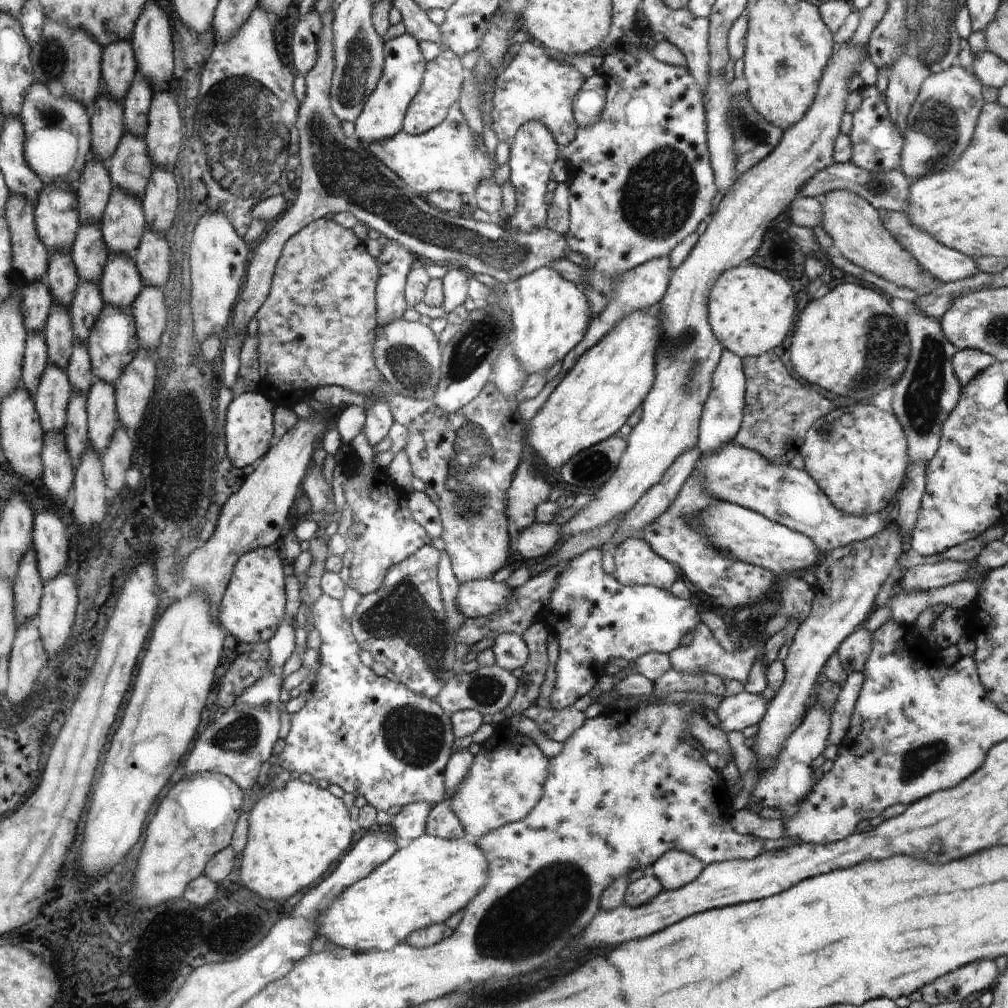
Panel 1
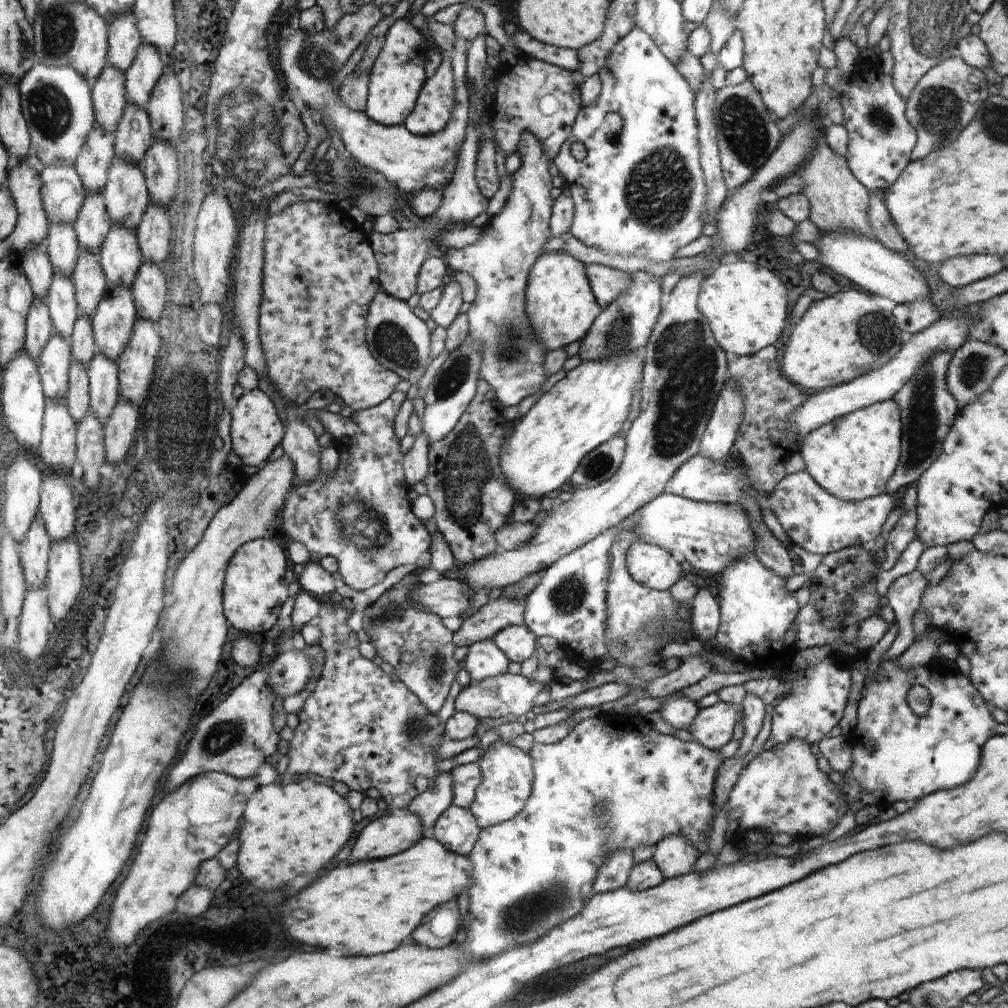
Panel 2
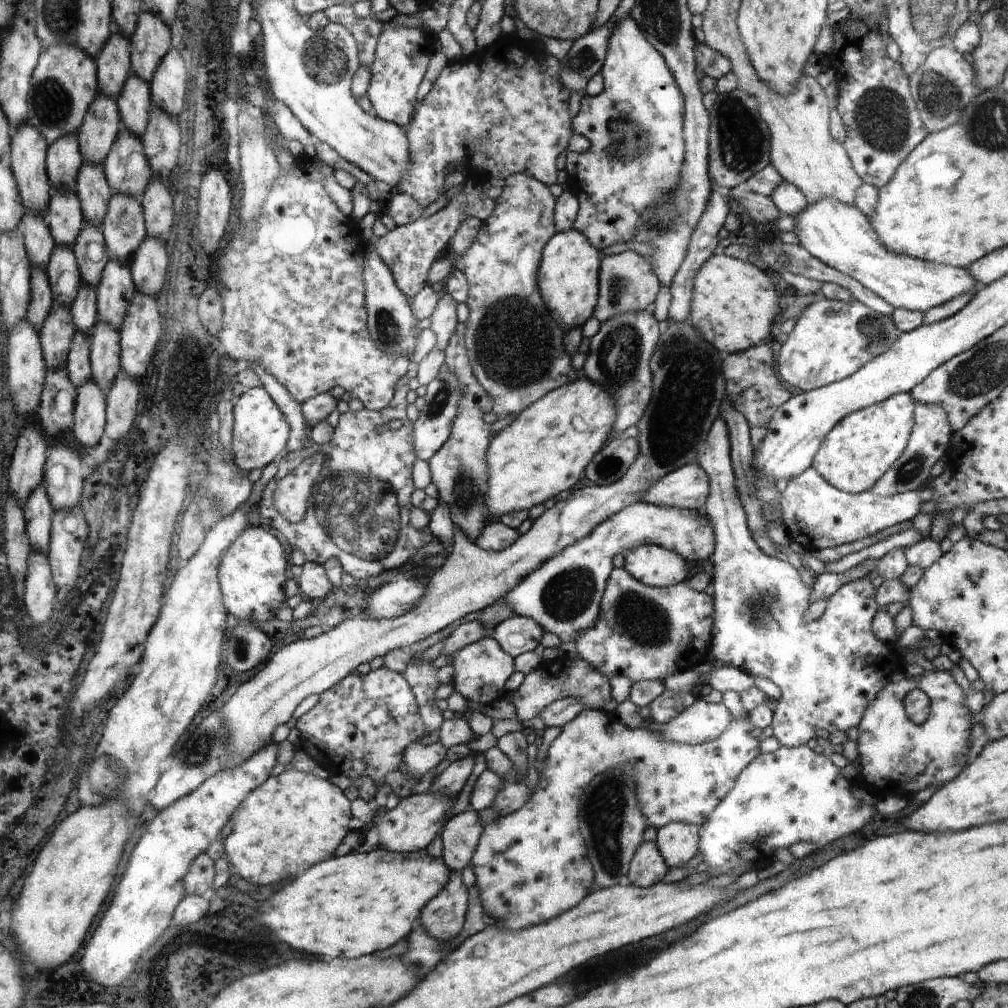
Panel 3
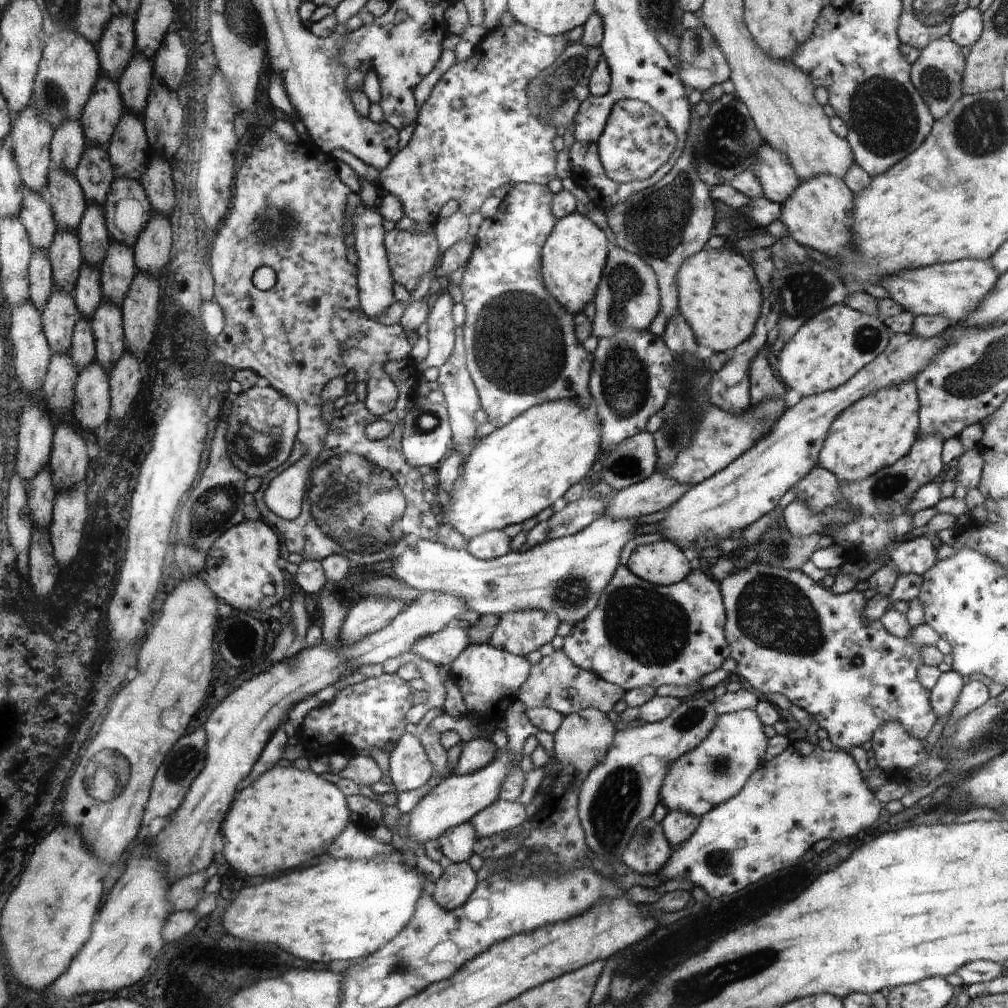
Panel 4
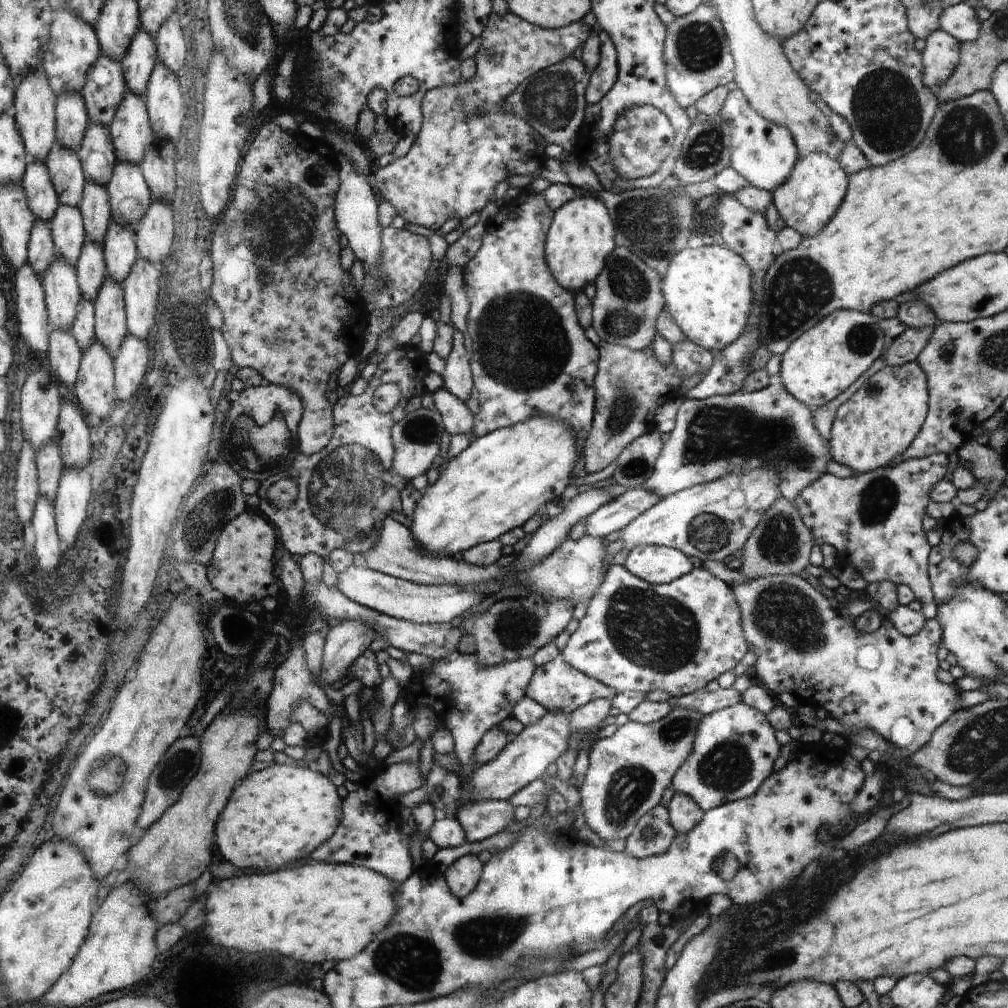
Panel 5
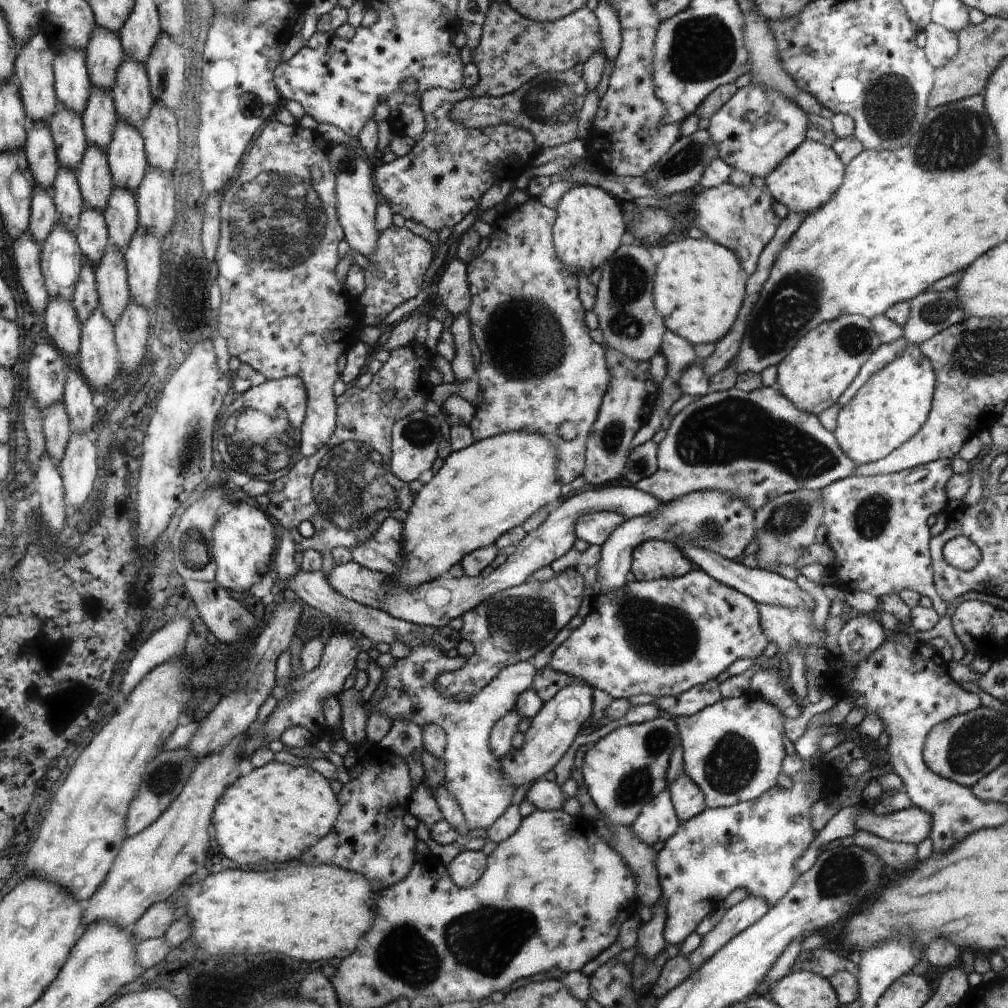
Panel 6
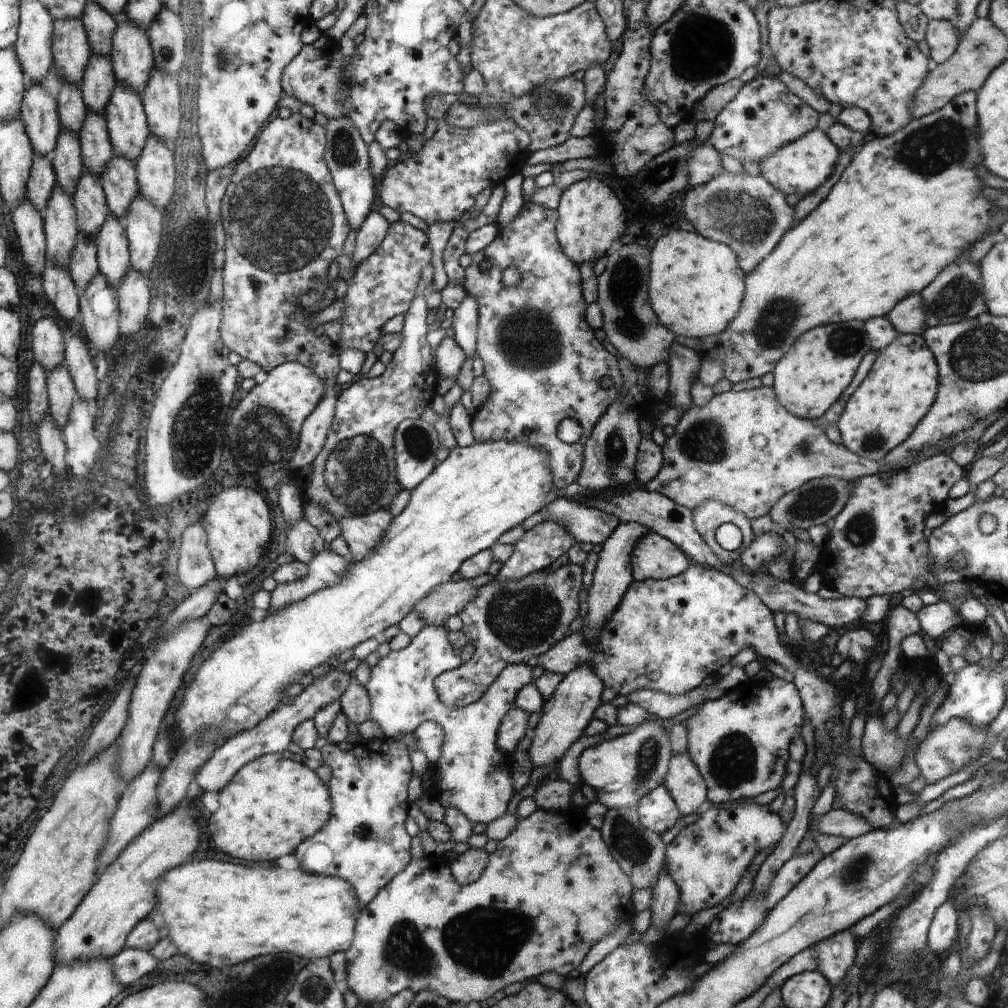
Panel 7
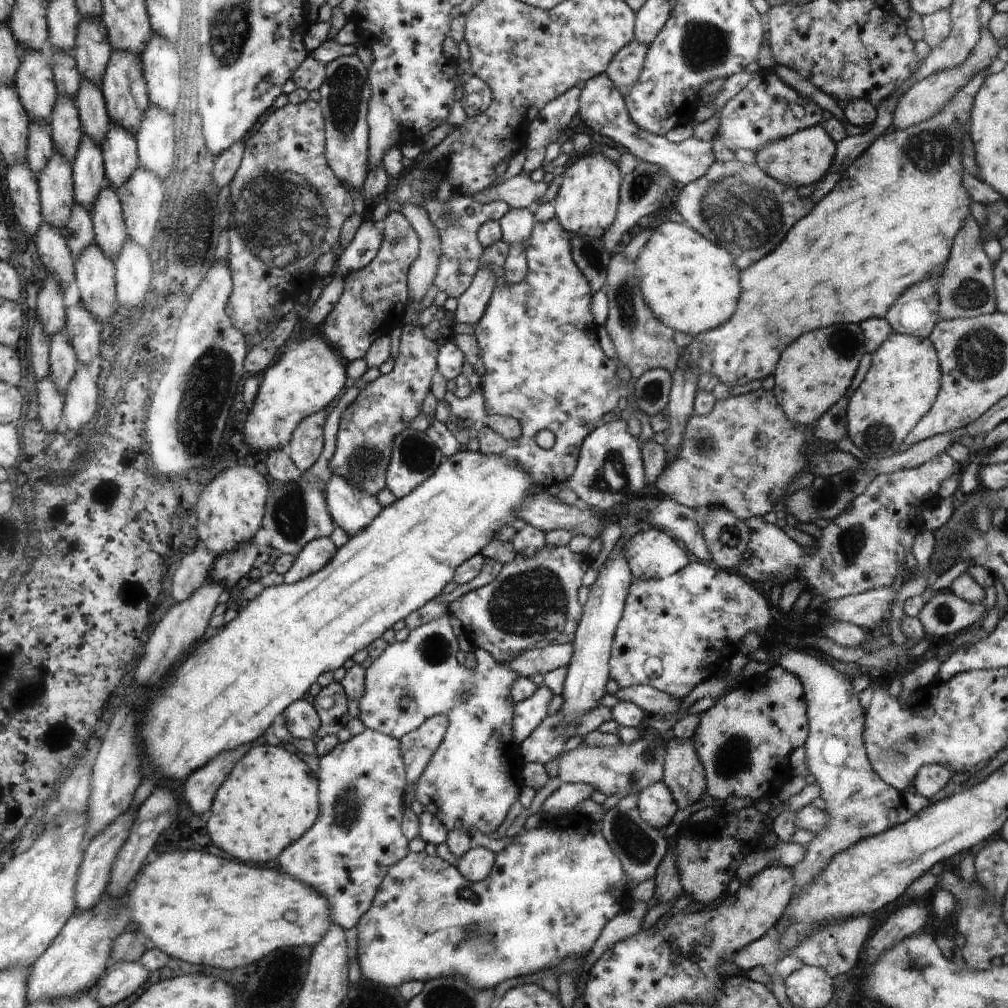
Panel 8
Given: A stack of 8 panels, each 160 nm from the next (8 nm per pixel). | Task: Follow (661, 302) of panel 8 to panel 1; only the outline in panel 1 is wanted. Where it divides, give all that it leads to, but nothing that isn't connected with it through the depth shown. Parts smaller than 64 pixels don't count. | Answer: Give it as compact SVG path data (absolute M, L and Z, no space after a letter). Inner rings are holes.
M746 263L723 272L709 297L709 323L724 349L740 358L765 355L784 342L796 321L797 300L788 281L773 270Z

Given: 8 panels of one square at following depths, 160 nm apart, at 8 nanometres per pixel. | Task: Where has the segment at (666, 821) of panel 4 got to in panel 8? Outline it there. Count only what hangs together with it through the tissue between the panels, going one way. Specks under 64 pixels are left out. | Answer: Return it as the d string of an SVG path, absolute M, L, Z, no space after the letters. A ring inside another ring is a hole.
M677 737L665 748L664 779L680 809L688 808L704 798L702 767L704 766L694 740L680 741Z

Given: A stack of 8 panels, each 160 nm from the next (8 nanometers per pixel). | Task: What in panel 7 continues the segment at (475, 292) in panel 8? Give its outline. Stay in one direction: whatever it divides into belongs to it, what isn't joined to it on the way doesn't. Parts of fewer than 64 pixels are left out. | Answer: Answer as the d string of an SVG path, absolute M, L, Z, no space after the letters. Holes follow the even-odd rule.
M468 294L457 306L452 318L455 330L454 339L460 345L467 359L474 358L474 352L477 351L474 350L474 346L477 346L476 328L479 327L480 318L480 316L476 316L476 312L479 312L478 308L477 298Z

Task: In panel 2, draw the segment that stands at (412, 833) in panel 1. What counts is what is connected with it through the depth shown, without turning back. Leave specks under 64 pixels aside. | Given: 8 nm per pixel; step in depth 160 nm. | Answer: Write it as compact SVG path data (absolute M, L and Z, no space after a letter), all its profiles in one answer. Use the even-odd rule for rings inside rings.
M441 773L437 776L437 783L428 791L418 795L409 806L409 813L417 814L424 824L424 830L432 828L438 818L453 806L453 789L451 788L450 773Z

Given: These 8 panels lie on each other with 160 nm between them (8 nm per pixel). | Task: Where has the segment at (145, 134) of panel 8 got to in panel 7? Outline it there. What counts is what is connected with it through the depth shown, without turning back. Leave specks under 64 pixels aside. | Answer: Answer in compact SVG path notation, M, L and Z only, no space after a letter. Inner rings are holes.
M150 134L136 165L140 194L164 210L175 196L175 156L172 149Z

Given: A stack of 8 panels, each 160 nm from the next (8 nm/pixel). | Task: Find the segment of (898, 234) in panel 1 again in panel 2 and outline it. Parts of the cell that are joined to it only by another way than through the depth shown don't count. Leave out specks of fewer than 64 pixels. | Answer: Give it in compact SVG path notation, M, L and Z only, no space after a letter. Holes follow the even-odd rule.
M958 255L942 260L937 273L946 284L959 289L999 273L1004 267L998 255Z

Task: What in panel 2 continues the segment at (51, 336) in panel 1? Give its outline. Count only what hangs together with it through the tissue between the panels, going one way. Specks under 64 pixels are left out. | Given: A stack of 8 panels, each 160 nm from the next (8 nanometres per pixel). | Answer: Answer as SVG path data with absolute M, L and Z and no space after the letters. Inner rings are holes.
M53 275L46 305L52 319L53 334L61 334L62 337L69 340L73 333L75 320L80 313L72 277Z

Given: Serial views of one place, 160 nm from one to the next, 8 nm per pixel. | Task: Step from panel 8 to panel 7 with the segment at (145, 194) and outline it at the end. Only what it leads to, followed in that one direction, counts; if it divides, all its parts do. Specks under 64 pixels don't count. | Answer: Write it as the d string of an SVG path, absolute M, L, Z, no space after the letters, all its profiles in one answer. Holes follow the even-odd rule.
M140 196L120 219L129 239L130 262L141 273L150 274L162 234L162 214L148 197Z

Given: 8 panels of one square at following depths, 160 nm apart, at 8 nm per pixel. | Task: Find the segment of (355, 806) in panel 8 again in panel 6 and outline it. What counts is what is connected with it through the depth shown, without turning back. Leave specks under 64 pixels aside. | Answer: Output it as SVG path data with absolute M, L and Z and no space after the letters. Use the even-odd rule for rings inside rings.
M390 754L386 760L374 764L366 764L364 768L352 771L352 778L338 793L341 801L341 816L337 819L336 826L324 838L320 839L302 855L300 862L309 865L334 865L347 871L357 872L372 882L375 892L384 890L386 886L400 883L412 870L414 864L414 846L416 836L412 830L406 828L402 818L408 812L408 796L412 792L412 780L404 757Z

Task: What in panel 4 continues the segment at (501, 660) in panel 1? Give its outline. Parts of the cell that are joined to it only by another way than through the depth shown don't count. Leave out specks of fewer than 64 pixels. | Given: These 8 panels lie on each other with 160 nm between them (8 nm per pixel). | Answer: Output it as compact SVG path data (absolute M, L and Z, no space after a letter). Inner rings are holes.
M522 610L508 612L499 617L498 625L488 644L513 653L514 656L528 657L540 646L551 642L556 636L560 617L544 610Z

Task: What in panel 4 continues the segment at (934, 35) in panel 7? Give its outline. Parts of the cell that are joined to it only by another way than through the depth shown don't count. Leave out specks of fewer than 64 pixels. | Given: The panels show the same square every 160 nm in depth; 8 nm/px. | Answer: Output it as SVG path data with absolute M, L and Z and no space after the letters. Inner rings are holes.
M947 37L932 40L926 48L920 52L920 57L912 64L911 82L926 106L930 108L930 113L934 116L934 121L940 120L950 108L963 96L960 90L962 76L964 75L966 50L955 44Z

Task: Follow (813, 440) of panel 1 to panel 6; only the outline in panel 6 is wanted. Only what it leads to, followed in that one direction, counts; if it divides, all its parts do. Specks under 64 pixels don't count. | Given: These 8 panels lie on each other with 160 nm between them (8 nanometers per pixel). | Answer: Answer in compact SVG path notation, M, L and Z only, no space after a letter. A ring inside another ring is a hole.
M910 344L904 354L874 373L840 409L834 436L846 456L857 465L873 463L909 441L926 422L935 392L936 377L919 345Z

